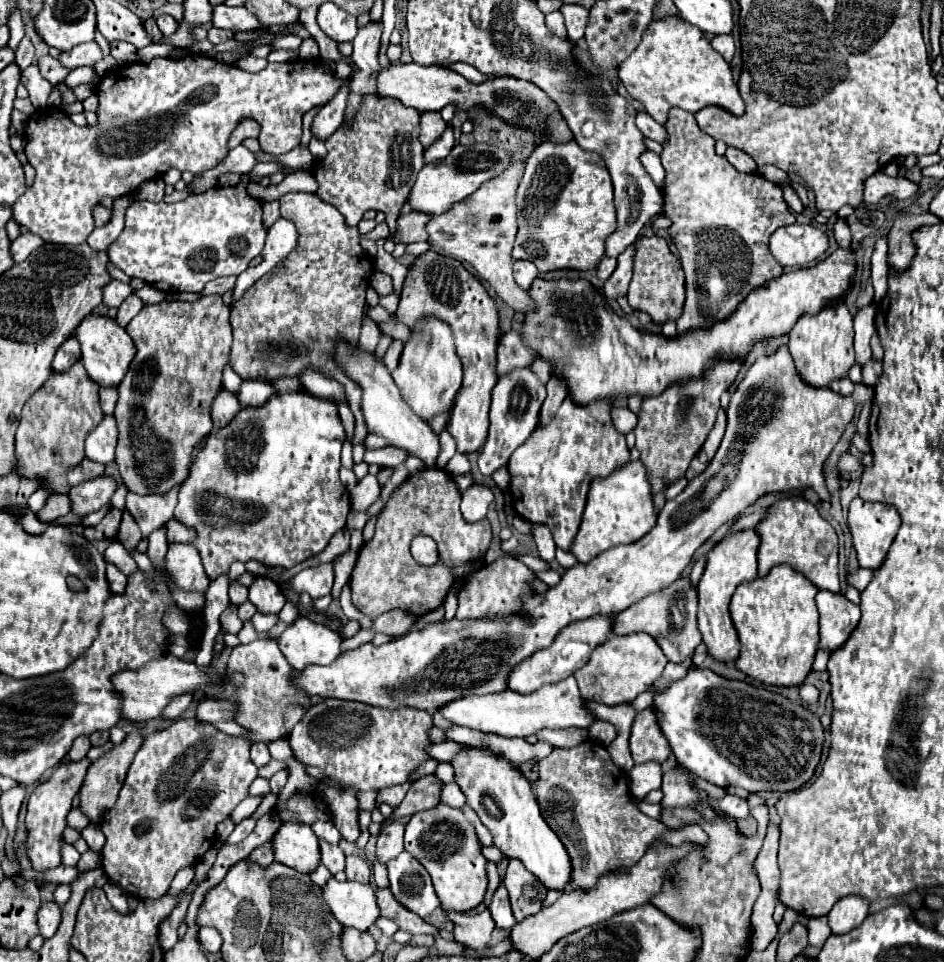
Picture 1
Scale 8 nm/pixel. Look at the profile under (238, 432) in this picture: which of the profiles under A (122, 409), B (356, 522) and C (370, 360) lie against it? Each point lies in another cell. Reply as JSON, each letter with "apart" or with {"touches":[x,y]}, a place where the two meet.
{"A":{"touches":[189,472]},"B":{"touches":[346,520]},"C":"apart"}

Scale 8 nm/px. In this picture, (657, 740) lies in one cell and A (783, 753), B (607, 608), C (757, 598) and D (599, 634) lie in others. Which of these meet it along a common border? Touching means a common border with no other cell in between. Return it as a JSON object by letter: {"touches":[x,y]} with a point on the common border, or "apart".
{"A":{"touches":[661,728]},"B":"apart","C":"apart","D":"apart"}

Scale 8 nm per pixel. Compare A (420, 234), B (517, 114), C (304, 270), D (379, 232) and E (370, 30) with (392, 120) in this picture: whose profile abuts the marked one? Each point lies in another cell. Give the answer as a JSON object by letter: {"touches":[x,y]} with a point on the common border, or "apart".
{"A":{"touches":[396,226]},"B":{"touches":[411,107]},"C":{"touches":[337,210]},"D":{"touches":[387,227]},"E":{"touches":[359,111]}}

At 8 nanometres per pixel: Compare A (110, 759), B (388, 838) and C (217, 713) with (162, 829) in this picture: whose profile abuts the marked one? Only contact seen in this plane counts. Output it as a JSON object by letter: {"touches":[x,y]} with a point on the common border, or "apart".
{"A":{"touches":[123,782]},"B":"apart","C":{"touches":[202,722]}}

